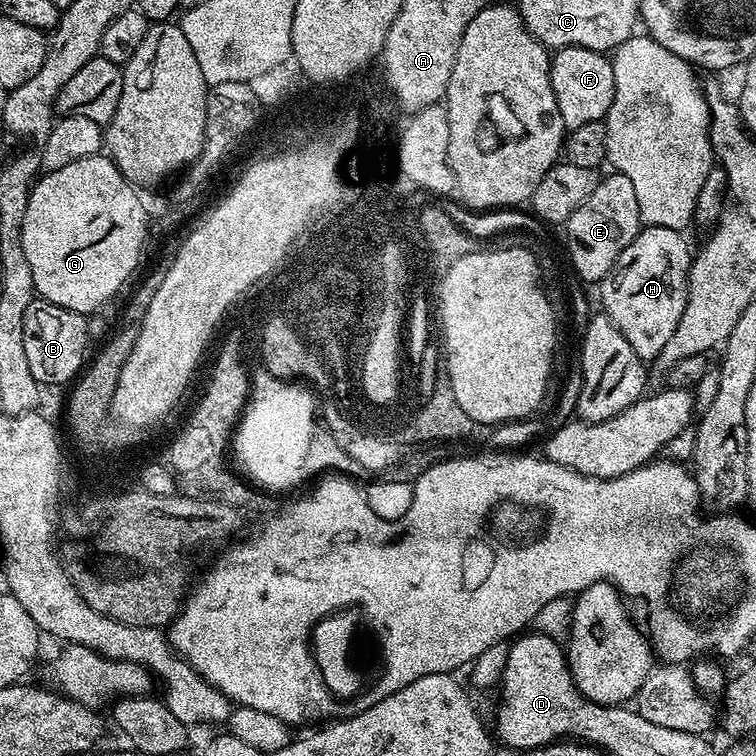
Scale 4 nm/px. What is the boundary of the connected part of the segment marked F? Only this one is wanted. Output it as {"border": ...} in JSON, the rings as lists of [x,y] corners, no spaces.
{"border":[[[561,48],[551,57],[554,98],[565,129],[586,126],[586,122],[603,120],[614,102],[614,66],[603,52],[585,48]]]}

